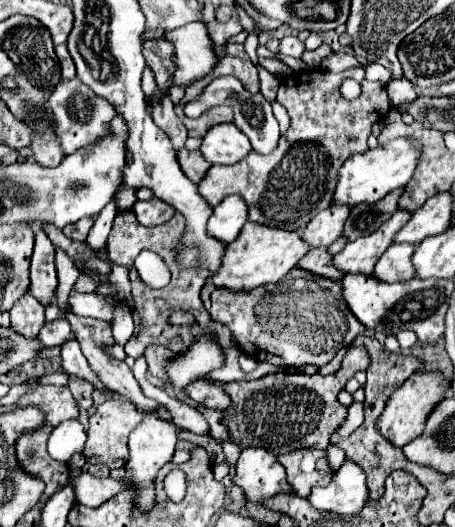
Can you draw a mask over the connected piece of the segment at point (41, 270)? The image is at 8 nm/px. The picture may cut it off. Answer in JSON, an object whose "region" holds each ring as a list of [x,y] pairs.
{"region":[[[34,227],[34,255],[30,263],[30,291],[32,295],[42,303],[42,305],[52,305],[54,295],[56,295],[56,267],[54,267],[54,245],[48,239],[48,235],[40,229]]]}

